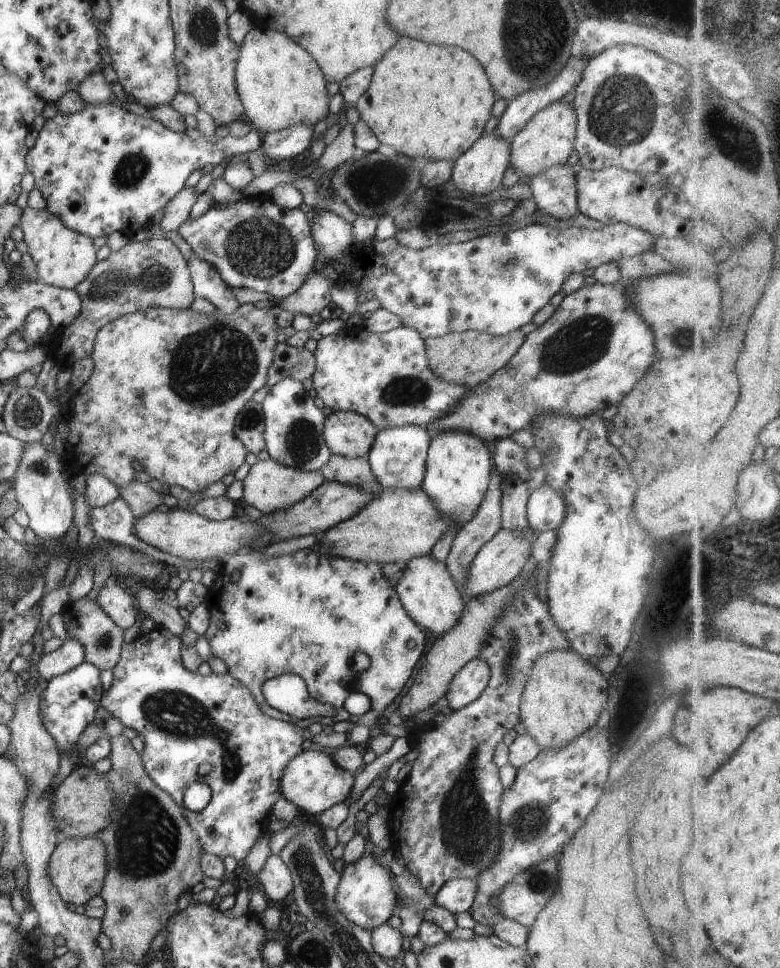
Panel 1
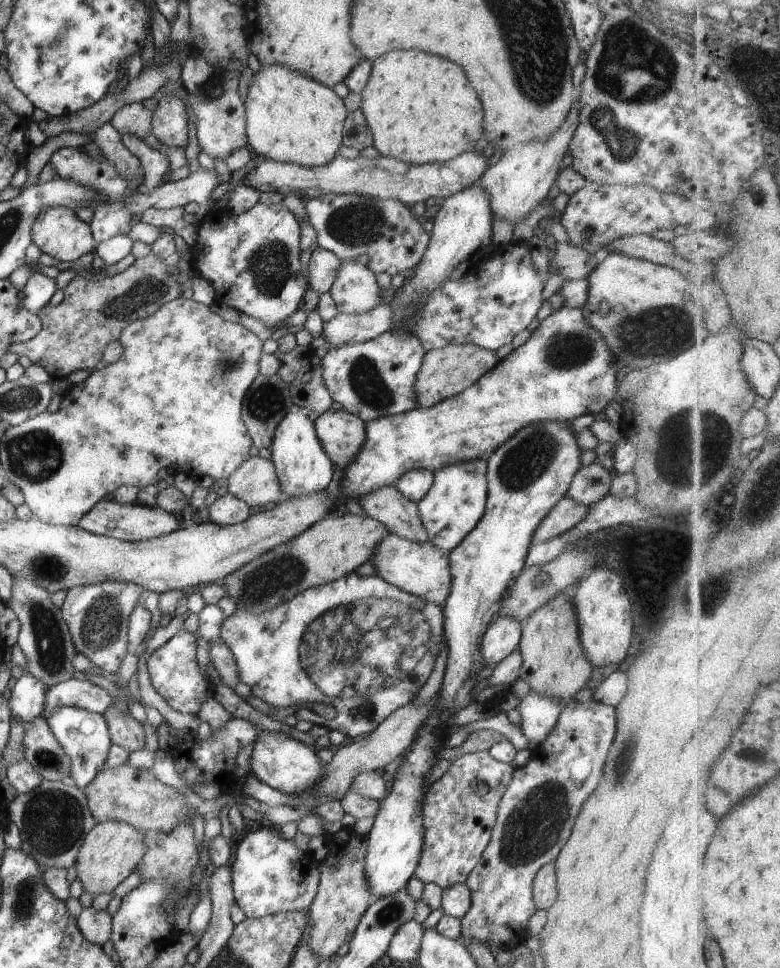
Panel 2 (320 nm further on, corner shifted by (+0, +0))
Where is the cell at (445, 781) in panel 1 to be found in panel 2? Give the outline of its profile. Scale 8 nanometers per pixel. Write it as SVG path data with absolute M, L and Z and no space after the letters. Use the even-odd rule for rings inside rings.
M487 751L463 754L452 760L441 778L427 786L420 803L423 844L413 877L442 889L465 882L489 842L498 802L513 769L493 760Z

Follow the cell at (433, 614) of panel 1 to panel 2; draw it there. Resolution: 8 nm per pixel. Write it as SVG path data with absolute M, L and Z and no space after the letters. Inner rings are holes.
M388 532L379 539L368 560L373 564L375 574L385 582L425 599L427 604L444 604L451 584L448 553L431 542L411 542Z

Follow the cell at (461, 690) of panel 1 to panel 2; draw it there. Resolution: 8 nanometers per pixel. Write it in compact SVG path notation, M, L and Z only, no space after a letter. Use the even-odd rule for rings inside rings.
M499 615L489 623L479 647L482 666L498 663L518 647L522 623L511 615Z

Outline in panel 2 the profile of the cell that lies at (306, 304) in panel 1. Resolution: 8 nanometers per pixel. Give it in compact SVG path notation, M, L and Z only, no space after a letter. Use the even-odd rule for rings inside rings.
M315 247L308 260L309 289L316 290L318 296L328 291L339 266L340 258L337 258L335 254L323 247Z

